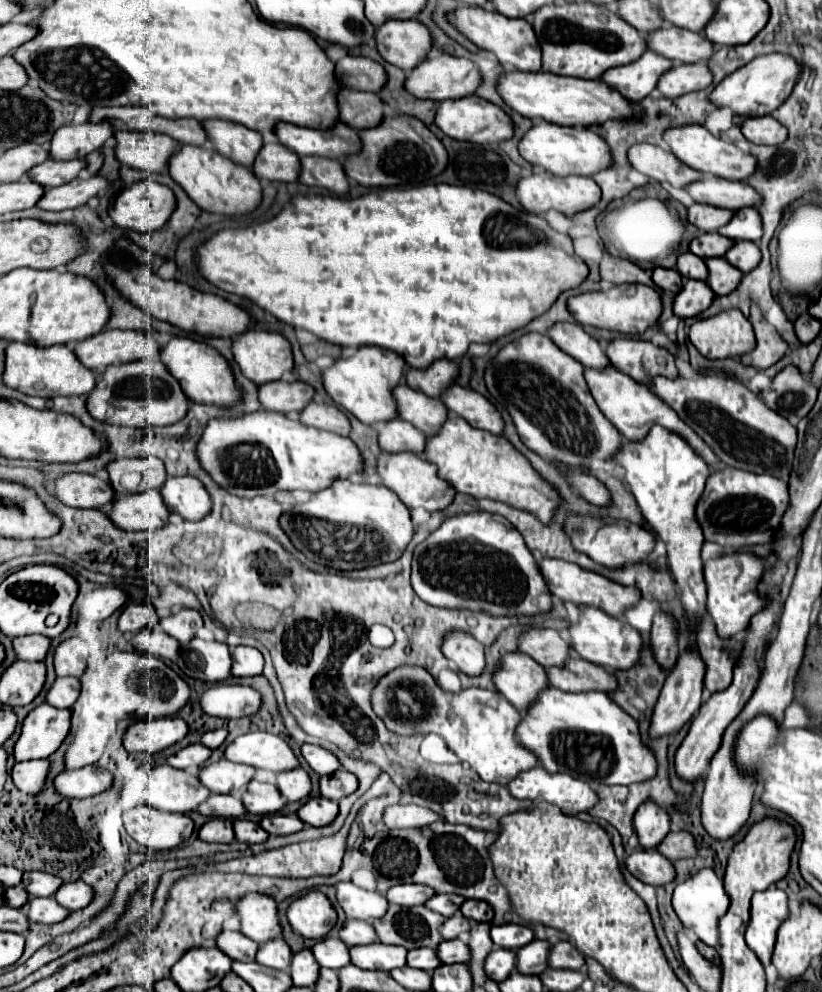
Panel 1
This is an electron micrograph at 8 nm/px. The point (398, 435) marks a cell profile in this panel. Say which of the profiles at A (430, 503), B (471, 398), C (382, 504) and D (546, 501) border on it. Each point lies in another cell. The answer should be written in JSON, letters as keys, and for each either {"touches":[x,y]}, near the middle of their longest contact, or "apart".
{"A":{"touches":[403,451]},"B":"apart","C":"apart","D":{"touches":[425,446]}}

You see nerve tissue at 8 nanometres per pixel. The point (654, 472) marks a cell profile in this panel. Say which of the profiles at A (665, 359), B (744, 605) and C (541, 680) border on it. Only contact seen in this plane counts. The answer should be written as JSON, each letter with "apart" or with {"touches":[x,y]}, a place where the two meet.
{"A":"apart","B":{"touches":[706,589]},"C":"apart"}

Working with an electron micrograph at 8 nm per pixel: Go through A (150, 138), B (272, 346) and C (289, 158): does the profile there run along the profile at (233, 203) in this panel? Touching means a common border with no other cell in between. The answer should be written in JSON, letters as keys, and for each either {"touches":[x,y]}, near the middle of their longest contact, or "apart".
{"A":{"touches":[171,157]},"B":"apart","C":{"touches":[256,175]}}

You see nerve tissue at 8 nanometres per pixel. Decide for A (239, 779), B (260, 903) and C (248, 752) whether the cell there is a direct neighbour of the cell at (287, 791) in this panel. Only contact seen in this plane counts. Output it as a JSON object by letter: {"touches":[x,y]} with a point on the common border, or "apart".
{"A":"apart","B":"apart","C":{"touches":[283,771]}}

